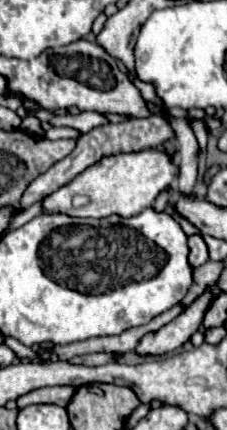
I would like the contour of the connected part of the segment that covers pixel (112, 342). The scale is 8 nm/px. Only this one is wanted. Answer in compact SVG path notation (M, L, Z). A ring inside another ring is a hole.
M175 305L169 311L165 311L163 315L159 315L157 319L149 321L147 325L123 331L121 335L111 335L111 337L93 337L93 339L85 339L85 341L75 341L69 345L59 345L55 347L55 353L59 355L59 359L67 361L75 355L87 355L87 353L111 353L111 355L123 355L135 349L135 345L139 343L139 339L145 333L157 331L159 327L163 327L165 323L173 321L177 315L181 315L181 311L185 309L185 305Z

